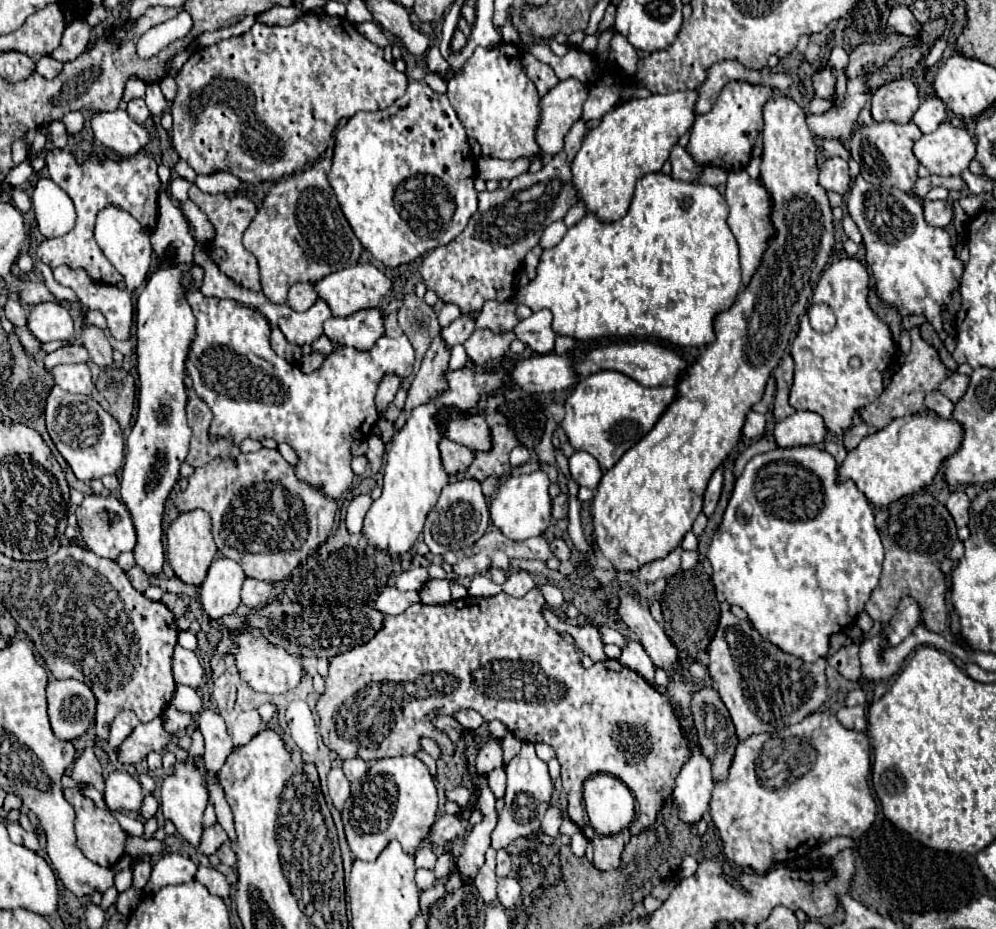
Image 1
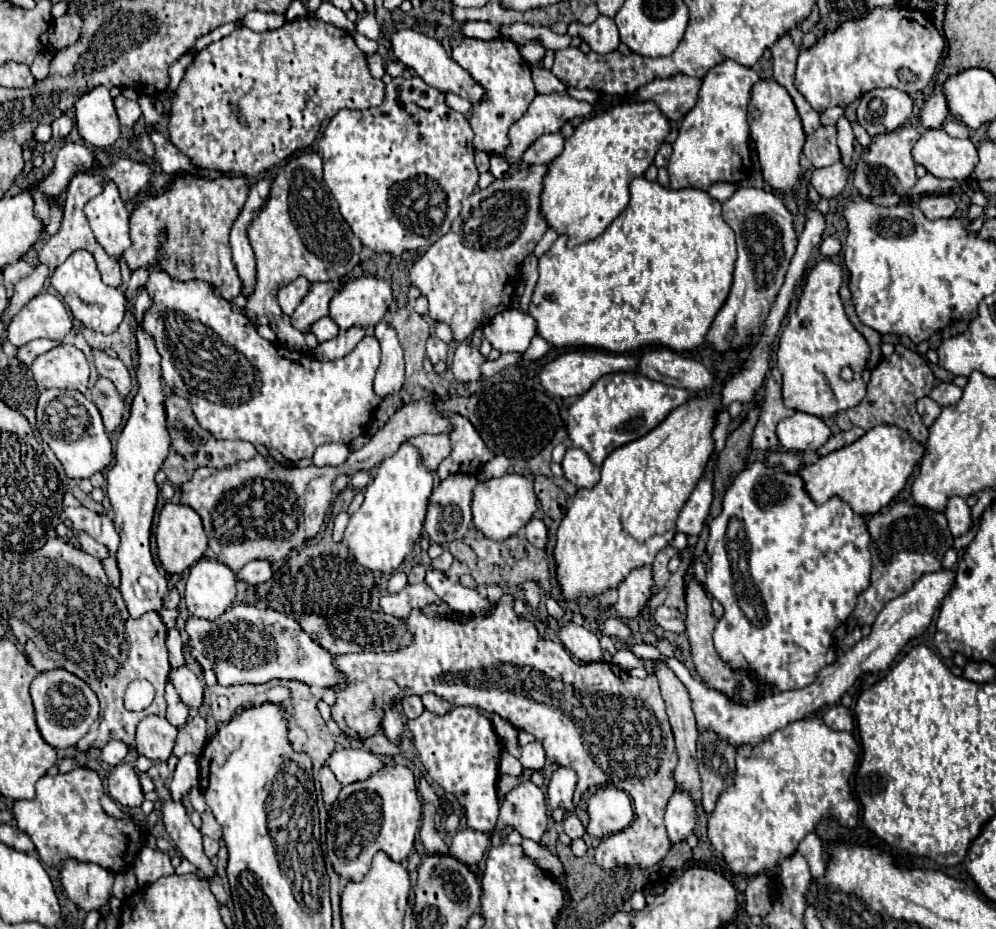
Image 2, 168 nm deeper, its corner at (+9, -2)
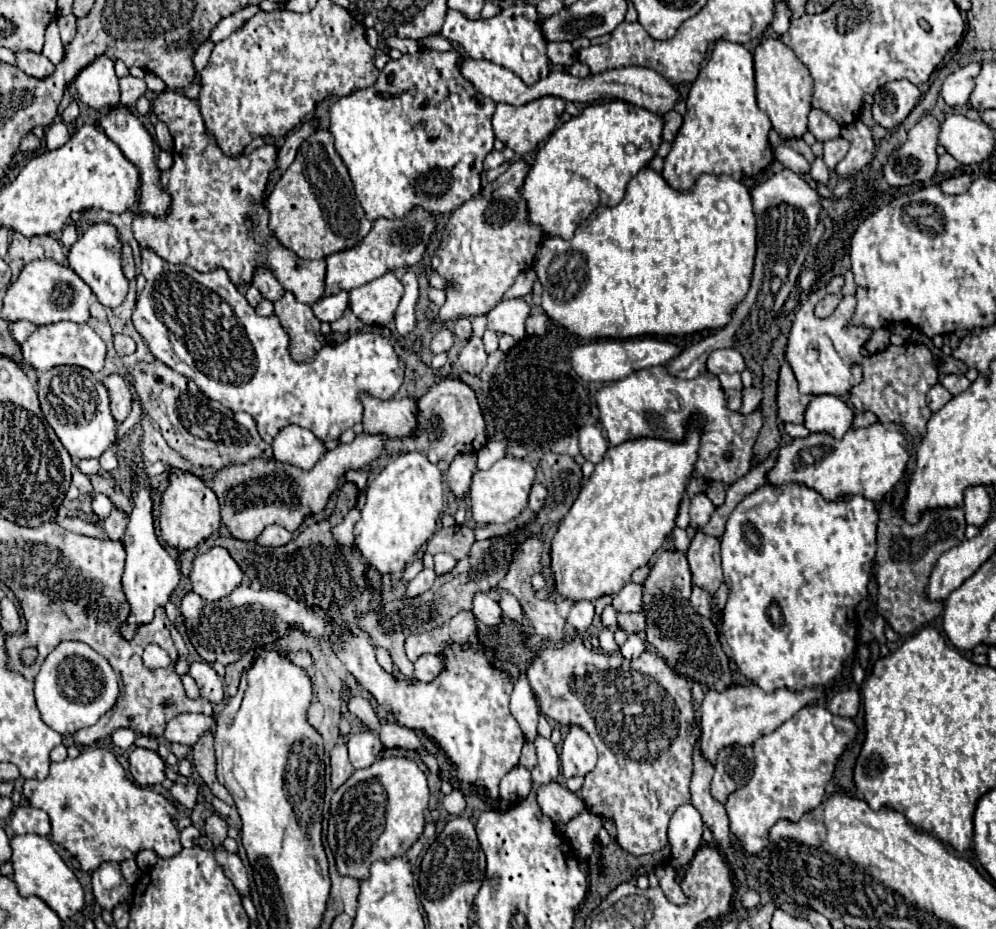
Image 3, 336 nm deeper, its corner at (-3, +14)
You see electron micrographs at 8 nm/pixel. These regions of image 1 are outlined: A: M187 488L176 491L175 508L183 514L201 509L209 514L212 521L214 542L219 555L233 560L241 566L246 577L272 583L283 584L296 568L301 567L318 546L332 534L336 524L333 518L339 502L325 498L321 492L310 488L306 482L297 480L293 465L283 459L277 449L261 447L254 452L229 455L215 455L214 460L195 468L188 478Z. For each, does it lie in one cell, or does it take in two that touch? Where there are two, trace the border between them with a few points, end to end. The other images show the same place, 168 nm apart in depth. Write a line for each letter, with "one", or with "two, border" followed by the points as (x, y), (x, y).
A: one

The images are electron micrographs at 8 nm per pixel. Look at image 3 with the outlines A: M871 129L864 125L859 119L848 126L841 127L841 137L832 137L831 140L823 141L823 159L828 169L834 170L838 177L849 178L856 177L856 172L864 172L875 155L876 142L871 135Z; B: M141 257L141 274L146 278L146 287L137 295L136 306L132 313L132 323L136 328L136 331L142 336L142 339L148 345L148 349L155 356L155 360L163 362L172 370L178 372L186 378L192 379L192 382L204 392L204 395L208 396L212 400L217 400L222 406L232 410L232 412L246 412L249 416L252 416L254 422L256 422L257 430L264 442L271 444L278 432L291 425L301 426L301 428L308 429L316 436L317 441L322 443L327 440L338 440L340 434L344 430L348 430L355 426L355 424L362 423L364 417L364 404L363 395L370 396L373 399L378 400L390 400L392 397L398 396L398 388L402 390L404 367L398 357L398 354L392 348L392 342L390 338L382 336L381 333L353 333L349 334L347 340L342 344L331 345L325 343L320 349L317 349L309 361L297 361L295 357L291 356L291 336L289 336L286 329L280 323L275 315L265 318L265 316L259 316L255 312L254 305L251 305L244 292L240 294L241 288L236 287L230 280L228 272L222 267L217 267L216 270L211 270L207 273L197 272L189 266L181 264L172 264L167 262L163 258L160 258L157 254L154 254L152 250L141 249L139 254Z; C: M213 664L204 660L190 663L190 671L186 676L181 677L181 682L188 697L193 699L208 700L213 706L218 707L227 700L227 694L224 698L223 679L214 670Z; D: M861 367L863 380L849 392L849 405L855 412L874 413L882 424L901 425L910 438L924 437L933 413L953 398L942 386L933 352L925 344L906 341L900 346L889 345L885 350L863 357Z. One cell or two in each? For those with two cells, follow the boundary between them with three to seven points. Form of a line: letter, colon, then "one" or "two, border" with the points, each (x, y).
A: two, border (841, 137), (848, 142), (849, 147), (835, 164), (834, 169)
B: one
C: two, border (189, 673), (189, 676), (199, 690), (201, 698)
D: two, border (939, 379), (926, 393), (927, 406), (933, 412)

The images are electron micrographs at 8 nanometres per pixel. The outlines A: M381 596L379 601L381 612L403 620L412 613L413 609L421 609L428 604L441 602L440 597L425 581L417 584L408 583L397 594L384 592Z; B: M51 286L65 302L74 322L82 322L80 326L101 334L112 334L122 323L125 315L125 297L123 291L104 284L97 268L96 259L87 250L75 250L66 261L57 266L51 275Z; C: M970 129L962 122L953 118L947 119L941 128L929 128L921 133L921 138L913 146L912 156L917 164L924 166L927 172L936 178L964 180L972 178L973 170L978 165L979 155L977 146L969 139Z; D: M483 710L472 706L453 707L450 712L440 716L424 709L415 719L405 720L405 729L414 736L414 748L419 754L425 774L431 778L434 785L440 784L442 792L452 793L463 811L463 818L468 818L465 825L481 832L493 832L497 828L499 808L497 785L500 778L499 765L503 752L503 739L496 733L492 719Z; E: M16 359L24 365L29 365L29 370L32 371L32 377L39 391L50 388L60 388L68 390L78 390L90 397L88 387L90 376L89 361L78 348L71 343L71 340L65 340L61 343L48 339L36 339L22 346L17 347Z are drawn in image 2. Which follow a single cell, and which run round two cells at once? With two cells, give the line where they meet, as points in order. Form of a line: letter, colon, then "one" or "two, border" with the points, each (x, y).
A: one
B: one
C: two, border (941, 128), (954, 137), (968, 139)
D: one
E: two, border (59, 344), (40, 353), (28, 364)

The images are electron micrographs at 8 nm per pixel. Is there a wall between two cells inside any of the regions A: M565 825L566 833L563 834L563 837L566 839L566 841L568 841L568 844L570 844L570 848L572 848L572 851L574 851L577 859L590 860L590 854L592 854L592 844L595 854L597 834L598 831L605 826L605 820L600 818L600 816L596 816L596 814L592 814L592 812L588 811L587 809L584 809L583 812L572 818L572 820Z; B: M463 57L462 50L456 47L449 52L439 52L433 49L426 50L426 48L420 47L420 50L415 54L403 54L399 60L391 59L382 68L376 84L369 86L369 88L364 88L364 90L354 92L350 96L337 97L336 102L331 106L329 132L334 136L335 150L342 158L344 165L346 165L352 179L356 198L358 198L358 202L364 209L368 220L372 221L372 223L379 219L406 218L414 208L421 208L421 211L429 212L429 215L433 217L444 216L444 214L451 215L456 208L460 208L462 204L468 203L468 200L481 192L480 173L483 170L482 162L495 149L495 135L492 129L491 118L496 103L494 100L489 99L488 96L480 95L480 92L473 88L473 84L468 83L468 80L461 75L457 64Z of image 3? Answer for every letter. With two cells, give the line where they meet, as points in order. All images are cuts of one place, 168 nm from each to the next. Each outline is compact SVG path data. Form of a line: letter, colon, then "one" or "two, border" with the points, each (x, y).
A: one
B: one

